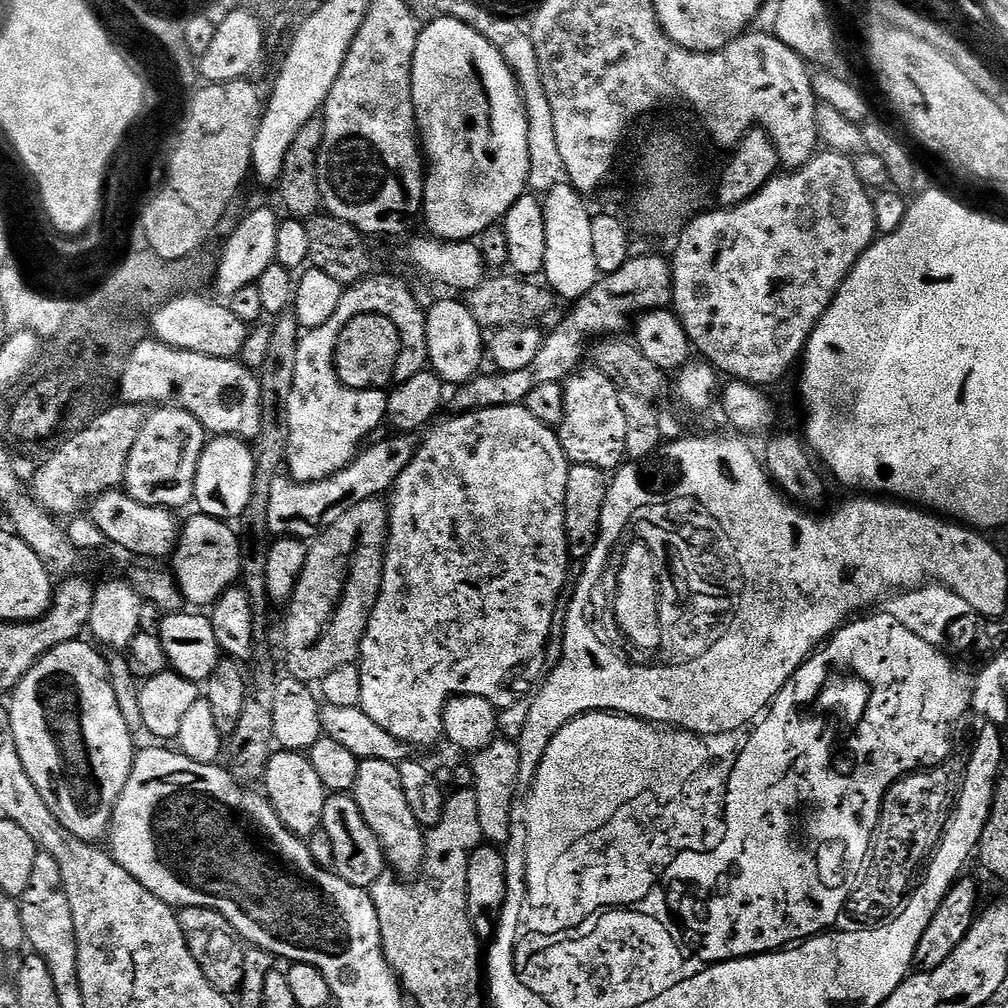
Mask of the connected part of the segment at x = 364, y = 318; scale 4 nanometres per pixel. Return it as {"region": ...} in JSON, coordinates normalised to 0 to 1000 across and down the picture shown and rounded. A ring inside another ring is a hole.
{"region":[[[368,310],[349,315],[336,332],[332,343],[332,365],[336,378],[353,389],[380,388],[392,376],[398,353],[398,333],[391,319]]]}

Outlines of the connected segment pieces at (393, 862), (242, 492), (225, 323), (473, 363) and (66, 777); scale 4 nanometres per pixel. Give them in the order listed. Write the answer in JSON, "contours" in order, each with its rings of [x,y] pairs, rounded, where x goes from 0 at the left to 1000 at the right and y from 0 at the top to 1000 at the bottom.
{"contours":[[[[358,754],[351,789],[355,804],[359,804],[359,812],[363,812],[367,823],[371,823],[388,864],[401,871],[412,870],[421,860],[423,825],[407,805],[407,796],[403,796],[396,761],[387,756]]],[[[216,433],[202,441],[194,477],[192,478],[192,500],[201,511],[217,516],[234,518],[248,499],[252,479],[253,454],[251,445],[237,433]]],[[[178,292],[152,309],[149,325],[162,341],[171,345],[182,345],[184,349],[204,351],[208,355],[224,355],[232,357],[237,354],[240,343],[244,343],[248,325],[226,307],[225,301],[216,302],[212,298],[204,298],[200,292]]],[[[437,298],[429,307],[424,307],[421,318],[425,361],[441,382],[455,383],[477,372],[479,365],[476,364],[482,361],[482,333],[462,301]]],[[[83,633],[54,641],[28,666],[20,680],[12,684],[10,693],[12,698],[7,699],[10,720],[14,724],[18,752],[22,752],[22,760],[30,768],[30,776],[38,780],[38,788],[42,788],[46,800],[54,804],[54,812],[69,827],[82,833],[102,834],[111,820],[113,800],[123,786],[136,748],[136,743],[131,742],[133,728],[125,720],[121,704],[117,704],[113,681],[109,681],[104,648]]]]}

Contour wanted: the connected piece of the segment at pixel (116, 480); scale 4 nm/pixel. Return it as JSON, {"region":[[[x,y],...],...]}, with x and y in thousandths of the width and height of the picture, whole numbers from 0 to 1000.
{"region":[[[116,399],[104,409],[96,408],[85,424],[66,434],[67,438],[37,466],[32,478],[30,476],[30,487],[37,499],[56,514],[70,514],[82,509],[89,498],[94,497],[102,488],[118,485],[123,479],[125,458],[129,458],[129,446],[133,446],[133,438],[137,438],[137,431],[141,431],[141,423],[146,418],[147,409],[142,401]]]}

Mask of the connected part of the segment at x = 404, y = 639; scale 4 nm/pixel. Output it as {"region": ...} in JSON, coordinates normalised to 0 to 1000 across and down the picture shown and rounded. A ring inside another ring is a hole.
{"region":[[[519,401],[471,405],[469,409],[448,411],[445,417],[438,417],[424,430],[426,433],[422,437],[416,438],[407,462],[399,466],[393,481],[389,483],[385,506],[385,542],[381,549],[381,572],[369,611],[365,615],[365,623],[361,627],[355,656],[359,669],[357,701],[363,709],[371,712],[371,716],[375,716],[375,720],[379,720],[379,724],[391,728],[391,732],[406,740],[429,738],[433,733],[436,735],[439,731],[438,708],[442,696],[448,690],[482,692],[491,702],[500,704],[529,686],[530,680],[541,666],[540,646],[543,645],[544,634],[548,631],[552,594],[563,575],[563,560],[565,561],[560,505],[562,470],[565,458],[558,446],[555,432],[538,419],[534,419],[534,415],[530,415],[530,411],[526,411],[526,407],[522,407]]]}

